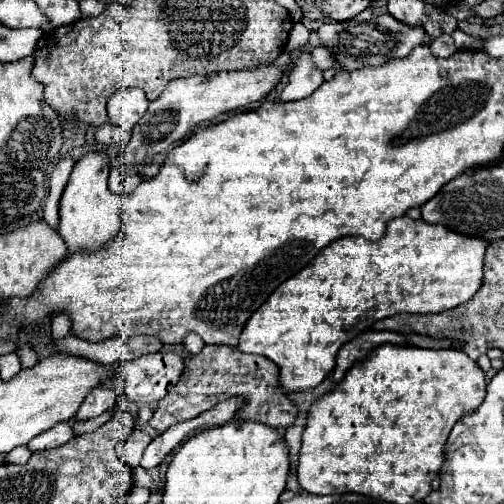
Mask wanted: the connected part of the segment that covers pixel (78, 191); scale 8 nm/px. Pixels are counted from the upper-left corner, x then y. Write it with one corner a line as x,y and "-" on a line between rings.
88,152
72,168
58,210
60,212
58,232
66,240
70,254
78,250
98,250
120,232
122,198
116,196
108,186
110,168
112,168
112,160
106,152

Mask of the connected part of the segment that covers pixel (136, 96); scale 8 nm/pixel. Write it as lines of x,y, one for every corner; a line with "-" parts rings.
142,88
118,90
108,100
110,122
124,130
132,130
138,124
138,120
146,114
146,110
148,110
148,100
146,100

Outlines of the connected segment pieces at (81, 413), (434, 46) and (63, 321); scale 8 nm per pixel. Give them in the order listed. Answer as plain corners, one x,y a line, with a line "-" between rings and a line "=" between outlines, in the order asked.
104,384
104,386
92,390
92,392
86,396
86,400
82,402
76,418
78,418
78,420
96,418
96,416
100,416
102,412
106,412
108,408
112,408
114,402
116,402
116,388
=
442,34
440,38
436,38
432,44
430,44
430,50
436,58
446,58
450,54
456,52
456,46
454,46
454,40
450,34
=
56,316
52,326
50,326
50,332
52,332
52,340
62,340
64,336
70,334
70,320
68,316

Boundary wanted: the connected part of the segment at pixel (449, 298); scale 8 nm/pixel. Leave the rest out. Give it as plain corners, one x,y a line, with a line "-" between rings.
410,216
390,220
380,242
368,242
358,236
338,238
322,248
306,268
294,274
294,278
288,278
274,294
270,294
270,298
250,316
250,322
246,322
238,348
272,360
278,366
278,380
284,392
316,388
334,370
338,350
366,332
374,322
400,312
436,314
470,300
482,286
486,246
488,242
482,242
480,238
466,238
444,226
412,220

